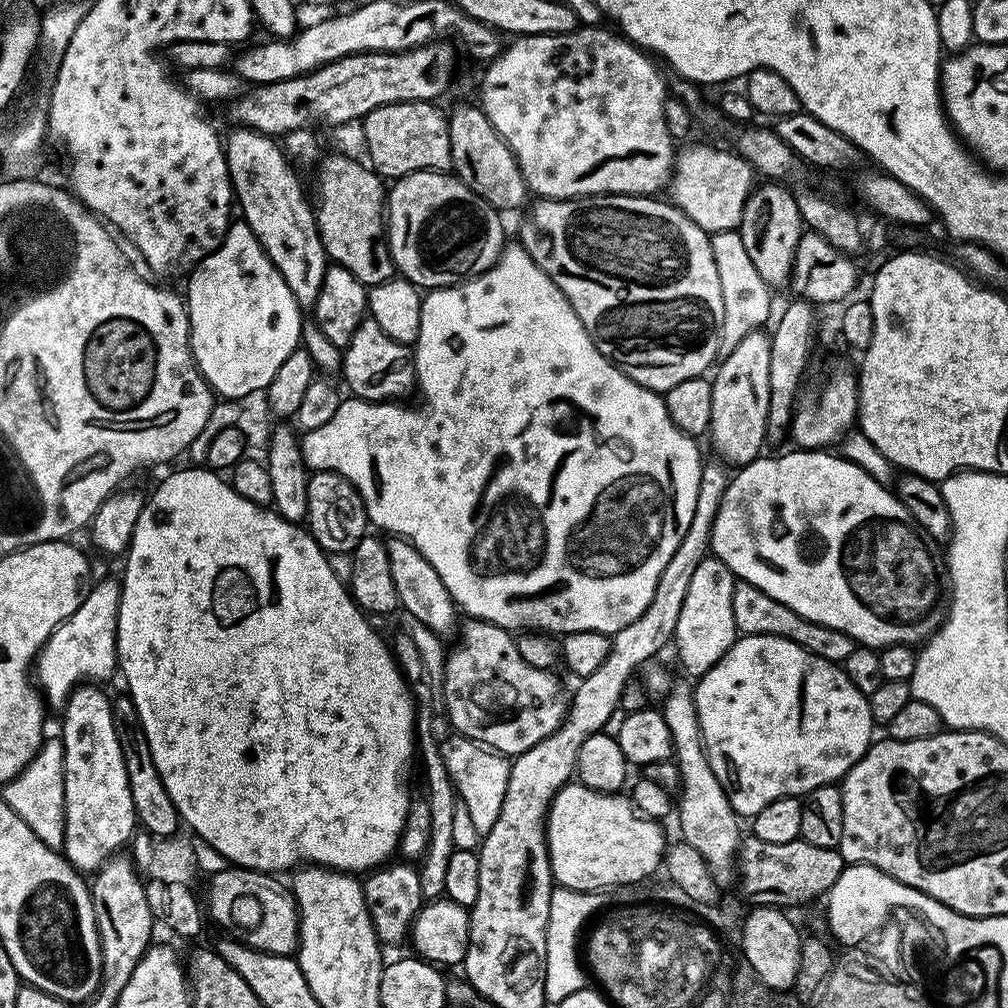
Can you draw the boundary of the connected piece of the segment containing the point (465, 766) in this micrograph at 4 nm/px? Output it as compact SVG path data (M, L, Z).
M452 734L442 744L444 762L449 778L455 788L459 803L464 804L470 812L470 819L480 838L498 822L498 814L502 810L502 798L506 794L506 782L512 769L509 757L501 756L475 740L467 740L459 734Z

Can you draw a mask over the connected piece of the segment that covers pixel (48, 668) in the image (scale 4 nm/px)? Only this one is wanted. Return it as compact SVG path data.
M97 579L89 587L88 596L82 602L82 606L78 606L78 610L74 610L74 614L70 618L63 620L52 631L50 638L44 643L44 649L36 655L34 676L49 709L63 709L64 705L68 703L68 697L72 695L75 688L79 688L85 682L104 682L100 680L110 679L112 671L114 673L117 671L116 631L118 630L118 610L120 609L122 584L119 579L106 579Z

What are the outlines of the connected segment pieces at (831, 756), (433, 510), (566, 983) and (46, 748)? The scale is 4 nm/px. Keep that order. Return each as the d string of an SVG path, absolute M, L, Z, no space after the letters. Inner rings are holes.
M740 636L732 643L730 650L726 650L724 657L705 676L701 676L695 681L694 695L704 752L714 774L717 776L717 781L721 783L729 798L730 806L741 818L756 816L758 810L763 810L767 804L778 798L786 798L787 796L803 798L807 792L818 786L843 781L844 775L868 753L874 740L874 735L872 736L874 725L868 705L868 697L860 693L858 686L854 686L854 682L850 682L850 678L846 678L843 667L838 664L831 664L826 658L818 658L818 654L814 654L786 638Z
M523 246L515 247L505 247L499 262L490 270L483 272L481 276L476 276L464 284L456 284L453 288L431 289L424 296L420 333L414 345L416 388L424 395L424 405L421 406L420 412L416 408L407 408L404 402L377 402L375 400L344 398L341 399L338 410L335 411L334 418L330 422L324 426L319 426L318 429L310 429L303 433L300 449L309 469L317 472L337 472L342 474L342 478L350 481L358 490L358 494L366 506L369 521L375 527L377 524L381 528L381 530L379 529L381 533L392 532L388 534L410 541L422 554L422 558L426 558L426 562L430 562L430 566L434 566L434 570L438 570L438 578L442 578L442 582L446 586L446 590L452 595L452 599L463 611L464 608L468 611L469 617L485 620L509 630L539 630L545 634L557 634L556 632L560 632L559 634L569 632L615 634L618 630L622 630L622 626L630 626L630 622L634 622L634 618L638 618L638 614L642 614L642 610L646 610L646 606L650 606L650 598L654 598L654 590L658 586L658 578L662 578L662 570L666 570L666 562L670 562L674 550L678 550L678 542L682 542L686 530L690 530L690 518L694 518L694 502L698 502L698 482L700 481L702 463L700 448L696 445L699 443L693 437L687 436L682 430L678 430L678 426L674 426L661 393L651 392L649 388L643 388L641 384L630 379L623 370L600 353L598 346L594 346L586 326L582 326L578 314L574 314L574 310L562 294L562 290L558 290L558 286L540 269L538 262L534 262L534 258L530 258L530 254Z
M559 886L552 889L550 918L546 926L546 1001L549 1005L559 1006L566 998L570 998L570 994L586 986L582 956L581 953L580 956L576 953L576 943L580 940L580 931L583 930L584 923L599 910L600 898L594 892L579 892Z
M45 739L40 745L40 753L29 762L27 767L14 779L3 785L2 799L46 842L46 846L57 850L64 847L64 807L66 806L66 790L64 789L64 742L63 739Z

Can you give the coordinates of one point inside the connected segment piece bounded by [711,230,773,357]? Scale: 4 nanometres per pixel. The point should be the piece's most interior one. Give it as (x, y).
(746, 311)

